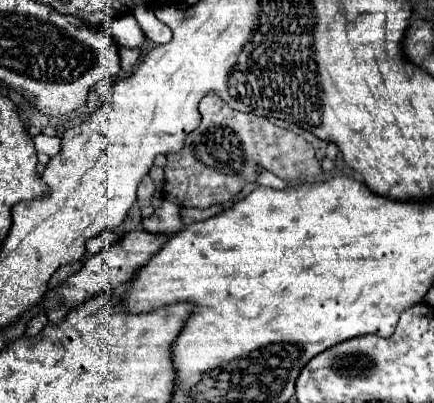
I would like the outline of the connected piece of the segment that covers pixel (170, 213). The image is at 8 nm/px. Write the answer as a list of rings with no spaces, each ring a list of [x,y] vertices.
[[[163,201],[163,205],[159,209],[155,209],[155,213],[147,219],[141,219],[141,225],[145,231],[151,231],[151,233],[161,233],[161,235],[173,235],[177,231],[183,229],[185,221],[179,213],[179,207],[169,203],[169,201]]]

